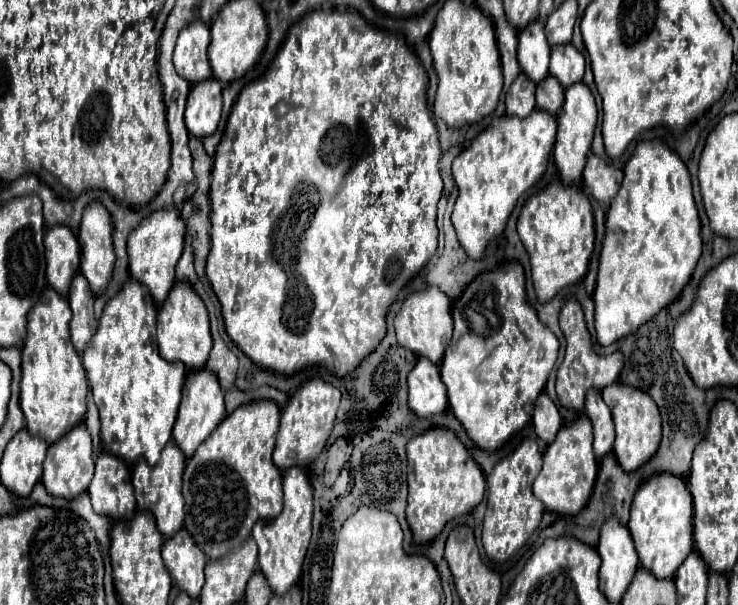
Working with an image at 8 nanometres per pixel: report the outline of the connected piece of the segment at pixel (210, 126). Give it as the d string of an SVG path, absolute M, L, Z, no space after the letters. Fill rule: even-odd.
M208 78L190 88L186 100L184 122L192 136L206 138L212 136L218 128L222 112L222 82Z

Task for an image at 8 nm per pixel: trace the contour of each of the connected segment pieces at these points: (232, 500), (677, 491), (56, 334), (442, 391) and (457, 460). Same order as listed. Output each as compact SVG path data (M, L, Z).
M254 400L234 410L218 428L206 438L200 450L186 462L182 494L186 500L184 528L202 546L208 558L220 558L236 550L242 540L250 536L250 530L258 518L278 516L282 510L282 472L272 462L274 438L280 428L280 408L270 400Z
M654 474L634 494L630 508L628 530L632 534L640 564L654 572L658 578L670 578L686 556L694 550L694 528L692 528L692 494L684 480L674 474Z
M48 288L28 314L28 334L22 348L20 408L26 416L26 430L46 438L50 444L76 426L86 412L88 380L68 336L70 320L72 312L66 298Z
M420 358L408 374L408 406L420 418L440 414L448 406L446 386L440 380L440 368L426 358Z
M430 428L406 446L408 497L406 518L416 544L432 542L456 516L472 512L486 492L486 478L466 446L450 428Z

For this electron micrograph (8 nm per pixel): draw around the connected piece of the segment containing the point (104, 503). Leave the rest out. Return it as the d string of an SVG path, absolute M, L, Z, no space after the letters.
M102 452L96 458L96 472L88 486L88 494L94 510L112 520L130 518L136 510L130 468L122 458L110 452Z

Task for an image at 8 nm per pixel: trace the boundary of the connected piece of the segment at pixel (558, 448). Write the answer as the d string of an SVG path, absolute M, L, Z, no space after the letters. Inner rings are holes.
M580 416L576 422L564 424L558 430L554 442L548 446L544 454L544 466L534 480L534 494L552 512L578 514L578 510L582 510L582 506L588 502L596 472L598 462L592 452L592 424L588 416Z

